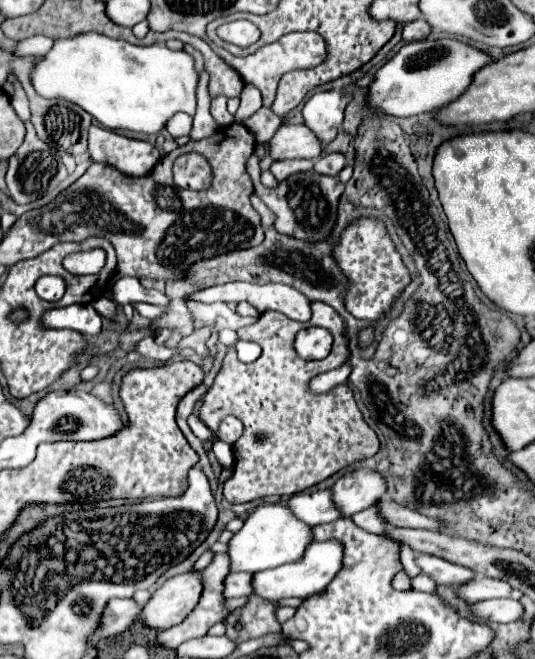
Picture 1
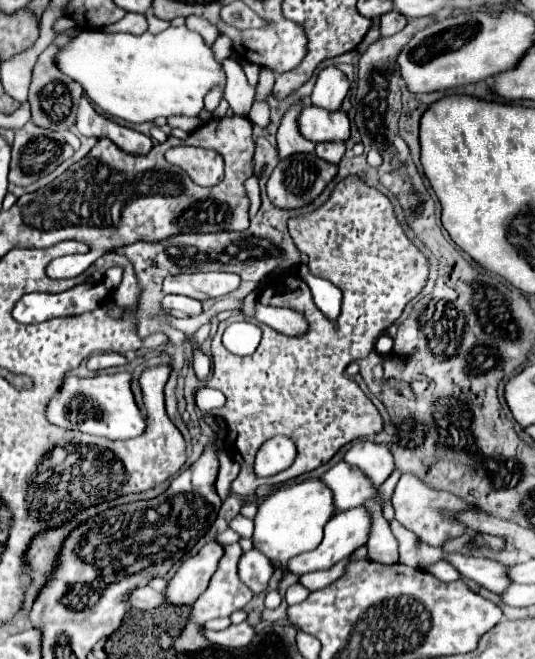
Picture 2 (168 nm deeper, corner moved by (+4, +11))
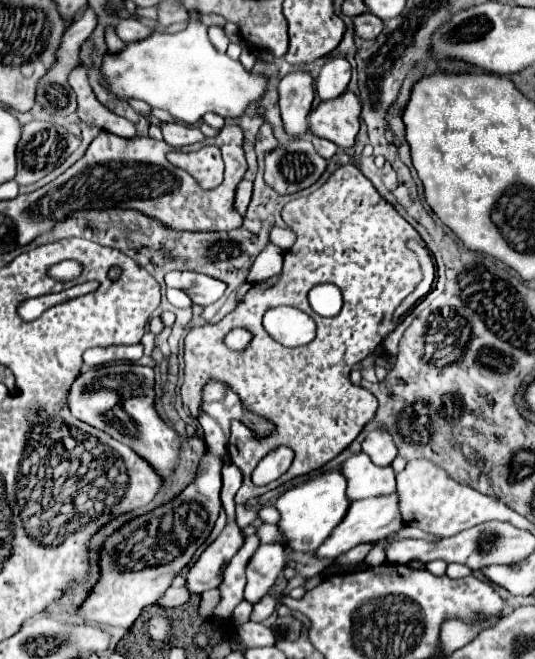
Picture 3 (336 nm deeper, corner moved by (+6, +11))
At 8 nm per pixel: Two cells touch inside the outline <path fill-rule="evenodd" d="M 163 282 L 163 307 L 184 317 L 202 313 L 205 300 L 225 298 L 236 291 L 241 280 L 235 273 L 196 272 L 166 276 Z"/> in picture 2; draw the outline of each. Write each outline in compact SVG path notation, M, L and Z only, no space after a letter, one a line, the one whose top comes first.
M196 272L166 276L163 293L191 297L200 302L225 298L238 289L240 276L228 272Z
M165 294L162 298L163 307L178 316L194 316L203 312L202 302L184 295Z

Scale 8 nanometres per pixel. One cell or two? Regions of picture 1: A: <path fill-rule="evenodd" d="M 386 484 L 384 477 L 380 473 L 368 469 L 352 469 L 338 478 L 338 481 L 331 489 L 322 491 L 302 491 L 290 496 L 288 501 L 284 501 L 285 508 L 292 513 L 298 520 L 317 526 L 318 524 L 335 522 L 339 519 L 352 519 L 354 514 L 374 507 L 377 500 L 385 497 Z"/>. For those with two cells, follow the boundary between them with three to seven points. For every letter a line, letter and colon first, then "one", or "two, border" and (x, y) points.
A: two, border (331, 489), (331, 501), (341, 518)

